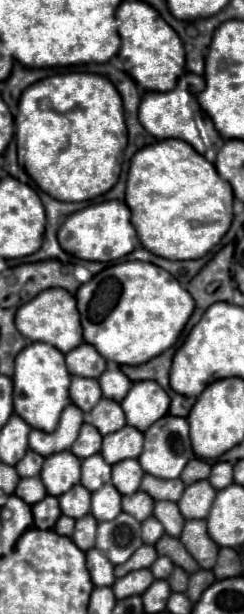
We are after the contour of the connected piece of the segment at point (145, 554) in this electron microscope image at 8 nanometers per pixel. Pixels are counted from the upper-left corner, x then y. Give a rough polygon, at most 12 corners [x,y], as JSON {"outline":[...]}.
{"outline":[[143,544],[125,564],[115,566],[115,578],[157,560],[157,550]]}

